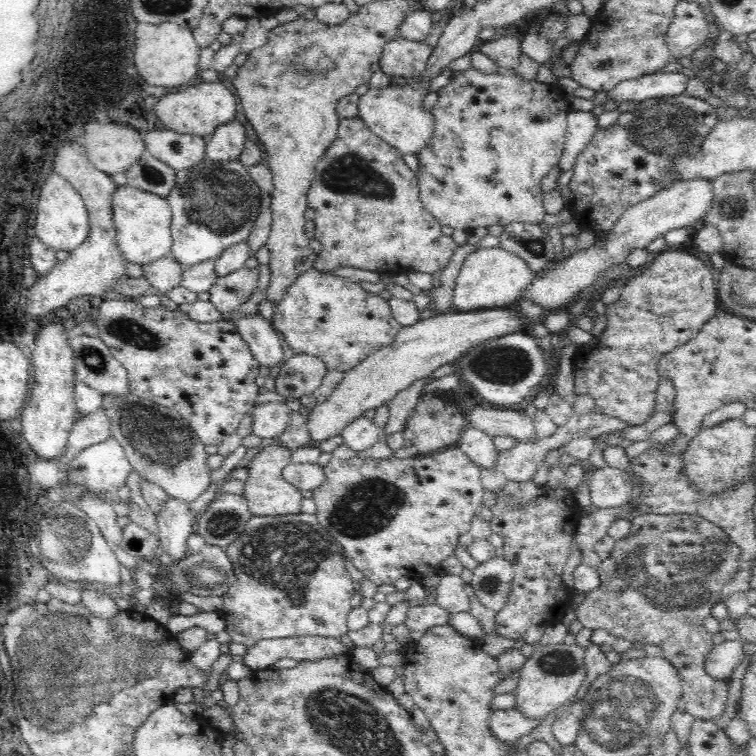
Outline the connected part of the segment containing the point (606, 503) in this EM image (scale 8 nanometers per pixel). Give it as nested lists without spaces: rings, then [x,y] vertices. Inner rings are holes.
[[[608,466],[596,469],[588,482],[591,501],[598,508],[618,508],[631,500],[634,486],[624,470]]]

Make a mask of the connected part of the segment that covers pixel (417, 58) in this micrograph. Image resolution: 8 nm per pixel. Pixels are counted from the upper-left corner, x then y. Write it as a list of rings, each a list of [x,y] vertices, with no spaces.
[[[398,37],[390,40],[382,51],[379,65],[390,78],[419,78],[425,71],[425,66],[433,46],[407,38]]]

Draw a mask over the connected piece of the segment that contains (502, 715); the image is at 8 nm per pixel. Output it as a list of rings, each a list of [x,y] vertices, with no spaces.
[[[516,706],[510,709],[492,711],[488,722],[494,737],[510,743],[512,746],[521,736],[530,734],[537,724],[538,719],[526,717]]]

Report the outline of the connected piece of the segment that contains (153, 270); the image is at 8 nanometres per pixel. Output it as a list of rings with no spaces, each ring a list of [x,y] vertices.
[[[172,256],[144,264],[142,270],[150,285],[160,293],[181,286],[183,280],[184,267]]]

